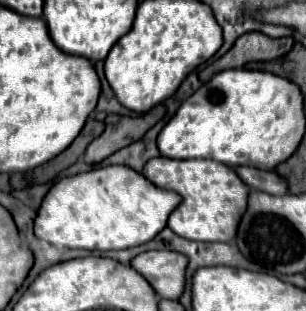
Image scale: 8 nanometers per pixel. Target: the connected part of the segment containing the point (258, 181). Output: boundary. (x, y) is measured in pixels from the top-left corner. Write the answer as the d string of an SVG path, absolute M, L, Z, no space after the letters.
M236 167L234 171L252 189L266 191L270 195L286 195L288 193L286 181L280 175L276 175L274 171L262 171L256 167Z

